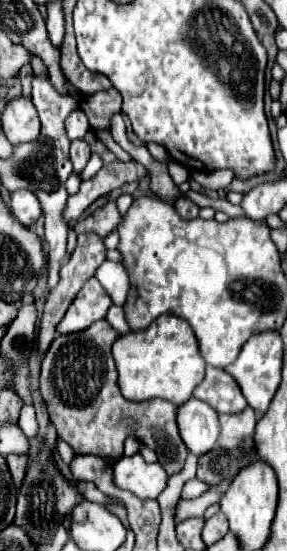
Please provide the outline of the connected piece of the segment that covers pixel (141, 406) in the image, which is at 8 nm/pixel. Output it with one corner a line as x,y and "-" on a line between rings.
97,320
83,332
57,336
53,340
43,358
39,378
39,390
47,404
49,418
55,424
59,438
71,444
77,454
119,458
125,438
135,436
149,448
159,450
159,462
169,476
177,474
183,470
187,458
187,446
181,440
175,422
177,406
159,398
129,402
121,396
117,386
117,368
111,354
111,346
119,336
121,334
107,320

